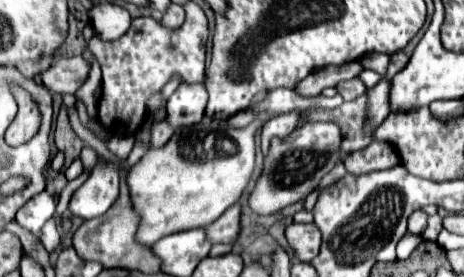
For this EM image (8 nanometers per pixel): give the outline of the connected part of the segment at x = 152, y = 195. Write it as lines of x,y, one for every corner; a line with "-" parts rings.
208,123
180,127
164,147
152,147
134,167
130,167
126,185
132,207
140,217
136,241
144,247
152,247
166,235
210,225
234,205
252,177
254,131
254,125
244,129
224,125
216,137
210,137
208,147

